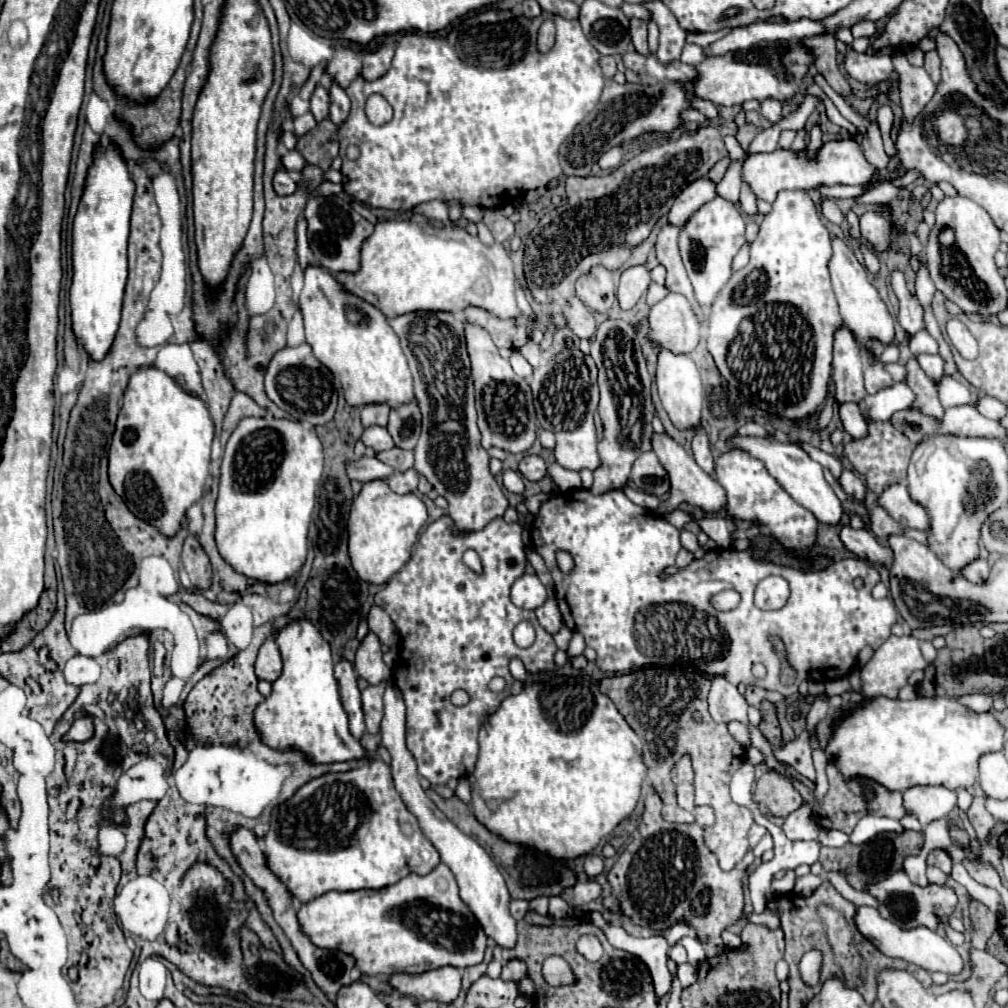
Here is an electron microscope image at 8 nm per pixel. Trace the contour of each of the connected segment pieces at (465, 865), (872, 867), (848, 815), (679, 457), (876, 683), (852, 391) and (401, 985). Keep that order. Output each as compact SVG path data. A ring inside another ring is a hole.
M388 679L388 687L384 691L384 715L380 721L380 735L382 735L382 745L390 751L392 755L392 777L396 783L396 791L400 793L406 809L418 819L418 825L424 833L424 837L436 847L440 853L440 861L450 867L454 873L458 887L460 887L460 899L470 907L470 911L476 915L478 923L482 925L484 933L500 947L514 947L518 933L516 933L516 919L508 911L510 895L508 887L504 883L502 873L496 869L494 861L490 855L468 835L464 835L424 793L420 787L420 775L416 771L414 757L410 755L404 739L406 731L406 707L400 689L394 685L392 679Z
M904 831L904 833L882 833L878 837L874 837L872 841L864 843L864 845L852 845L846 843L840 849L832 849L832 847L822 847L820 849L820 863L826 871L844 871L848 877L848 883L858 889L864 891L866 883L874 883L878 879L884 879L886 875L902 869L902 861L908 855L916 855L920 853L922 847L922 833L916 831Z
M828 763L826 775L828 775L830 789L828 789L826 797L820 803L814 803L814 807L812 807L818 823L824 829L838 829L838 831L844 831L844 833L852 833L860 815L866 815L866 813L880 813L882 817L894 817L894 819L900 819L900 817L906 815L900 791L888 791L886 787L882 787L880 783L870 781L870 779L844 781L842 775L838 775L838 769L832 763Z
M654 433L652 435L652 451L658 455L662 467L668 471L668 477L670 477L670 483L672 483L672 489L668 499L662 501L661 505L656 510L656 513L660 516L665 516L670 512L677 509L682 501L686 503L692 503L692 505L698 505L702 507L704 511L720 511L724 505L726 505L726 495L722 491L722 487L716 483L716 479L712 479L708 473L704 473L694 457L690 453L686 453L686 449L682 449L672 437L668 437L666 433Z
M890 635L872 655L872 659L860 669L860 677L862 677L862 695L868 699L874 697L888 697L888 699L896 699L898 691L908 683L908 677L914 671L922 671L926 669L926 661L920 653L920 643L916 637L912 635L904 635L904 637L896 637Z
M846 327L838 329L832 361L832 381L836 387L834 397L838 403L860 403L866 397L862 363L862 351L854 335L850 335Z
M440 967L416 975L396 973L388 979L388 983L412 999L434 999L440 1003L452 1003L460 993L460 979L462 975L456 967Z

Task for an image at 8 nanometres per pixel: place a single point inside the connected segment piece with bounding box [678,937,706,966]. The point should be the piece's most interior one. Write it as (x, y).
(695, 953)

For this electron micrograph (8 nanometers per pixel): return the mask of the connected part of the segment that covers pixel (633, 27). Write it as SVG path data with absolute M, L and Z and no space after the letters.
M634 17L630 19L630 37L632 37L632 43L634 43L636 51L642 53L642 55L650 53L648 43L646 43L646 29L648 29L648 25L644 21L634 19Z

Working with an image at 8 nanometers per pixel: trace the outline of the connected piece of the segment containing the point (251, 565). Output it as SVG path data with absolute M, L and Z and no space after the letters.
M274 417L242 419L226 443L216 499L216 545L222 559L236 573L262 583L274 585L294 577L308 555L308 525L316 505L320 475L322 445L308 425Z

